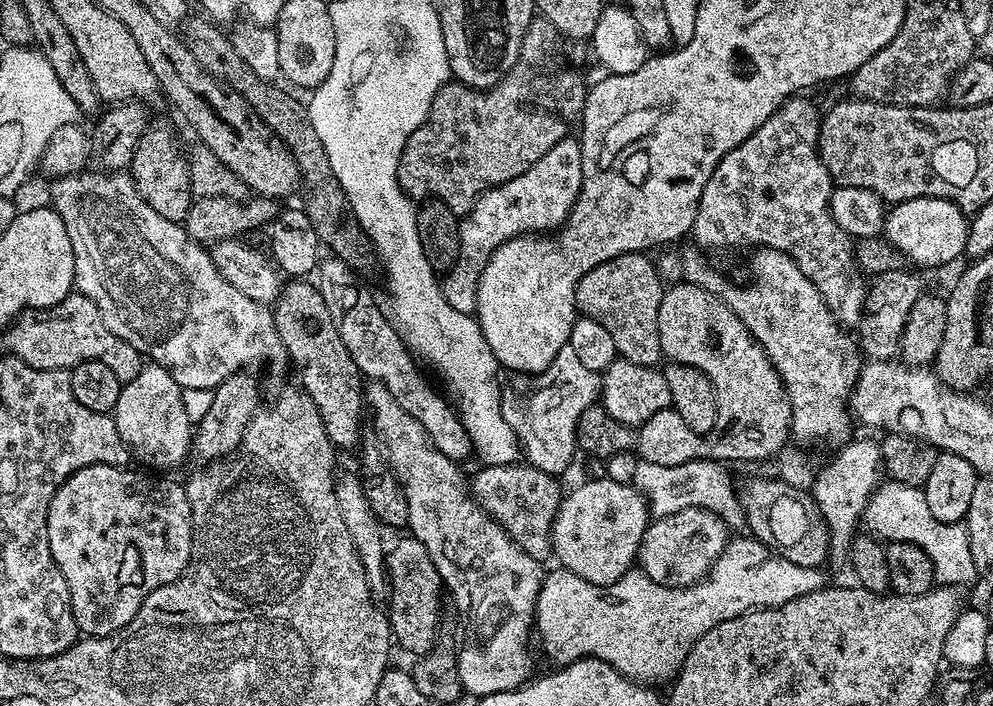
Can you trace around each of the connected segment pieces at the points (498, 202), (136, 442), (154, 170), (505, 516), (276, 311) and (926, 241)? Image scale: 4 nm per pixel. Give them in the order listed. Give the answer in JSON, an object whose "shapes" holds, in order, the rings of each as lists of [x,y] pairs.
{"shapes":[[[[569,134],[546,154],[542,154],[542,158],[538,158],[530,170],[518,174],[518,178],[510,178],[510,182],[483,192],[475,206],[463,213],[460,220],[460,258],[443,273],[444,303],[454,306],[454,310],[462,310],[464,316],[473,315],[478,282],[490,254],[494,254],[502,242],[515,236],[544,234],[559,229],[567,221],[583,181],[580,141],[575,135]]],[[[151,362],[145,363],[139,374],[121,387],[112,417],[123,444],[143,467],[164,470],[160,468],[172,468],[187,459],[191,451],[192,423],[186,416],[182,389],[167,368]]],[[[149,126],[144,131],[134,150],[130,175],[138,194],[151,208],[158,210],[162,218],[183,225],[194,197],[188,173],[188,157],[185,149],[183,147],[180,149],[180,144],[170,129]]],[[[527,462],[515,464],[489,464],[480,466],[473,476],[470,476],[470,496],[475,500],[493,520],[504,527],[504,533],[516,543],[522,551],[530,554],[530,558],[541,562],[552,556],[552,523],[556,512],[560,508],[562,491],[558,485],[557,477],[538,470]]],[[[292,278],[280,289],[280,295],[272,308],[274,326],[278,330],[278,338],[282,342],[287,359],[301,368],[300,380],[305,396],[311,398],[318,414],[322,418],[322,426],[332,444],[340,450],[352,448],[360,440],[360,411],[366,408],[366,388],[362,381],[360,367],[350,358],[350,350],[342,342],[338,334],[338,326],[334,326],[334,318],[330,318],[330,306],[326,306],[326,298],[322,298],[319,287],[304,278]]],[[[927,196],[926,198],[914,198],[913,200],[903,200],[900,204],[891,205],[887,209],[884,217],[884,239],[888,240],[897,248],[905,261],[921,264],[924,268],[940,268],[943,264],[952,264],[956,259],[963,257],[964,247],[967,242],[969,227],[969,217],[952,200],[943,200]]]]}

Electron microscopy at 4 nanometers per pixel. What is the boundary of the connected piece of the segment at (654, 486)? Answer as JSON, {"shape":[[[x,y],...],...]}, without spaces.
{"shape":[[[697,458],[678,466],[658,466],[658,464],[639,461],[632,480],[636,488],[648,503],[649,513],[654,517],[668,517],[679,510],[688,508],[706,509],[714,513],[729,527],[741,527],[744,521],[742,505],[737,489],[723,468],[715,461]]]}

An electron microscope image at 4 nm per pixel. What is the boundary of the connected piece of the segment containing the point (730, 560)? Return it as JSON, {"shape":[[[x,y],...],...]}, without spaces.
{"shape":[[[751,534],[743,535],[737,540],[736,537],[729,539],[708,575],[685,588],[667,588],[639,570],[629,570],[622,578],[618,578],[618,582],[598,586],[586,582],[586,578],[578,578],[578,574],[570,570],[553,567],[553,572],[549,571],[540,583],[534,613],[534,632],[540,635],[545,654],[556,666],[573,664],[576,660],[600,660],[632,682],[671,681],[686,662],[694,642],[698,642],[706,630],[714,630],[718,622],[738,618],[738,614],[746,614],[756,608],[776,608],[802,594],[825,587],[826,580],[820,568],[794,566],[794,562],[767,548]]]}

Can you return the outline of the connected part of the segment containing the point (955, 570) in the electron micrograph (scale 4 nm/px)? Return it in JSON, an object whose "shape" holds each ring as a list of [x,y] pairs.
{"shape":[[[885,479],[876,485],[872,497],[864,508],[863,523],[868,523],[867,531],[884,542],[914,542],[922,546],[934,562],[936,584],[940,586],[961,586],[977,579],[974,558],[970,554],[970,538],[967,523],[947,524],[934,518],[924,502],[916,504],[917,489],[897,480]]]}

